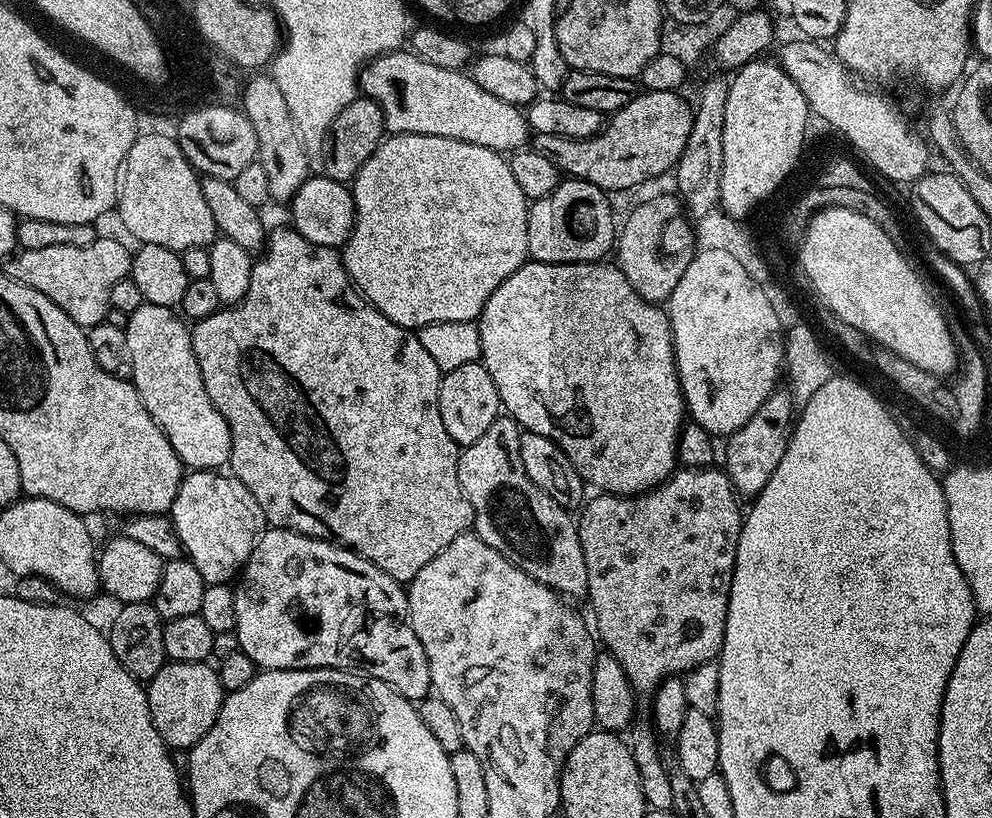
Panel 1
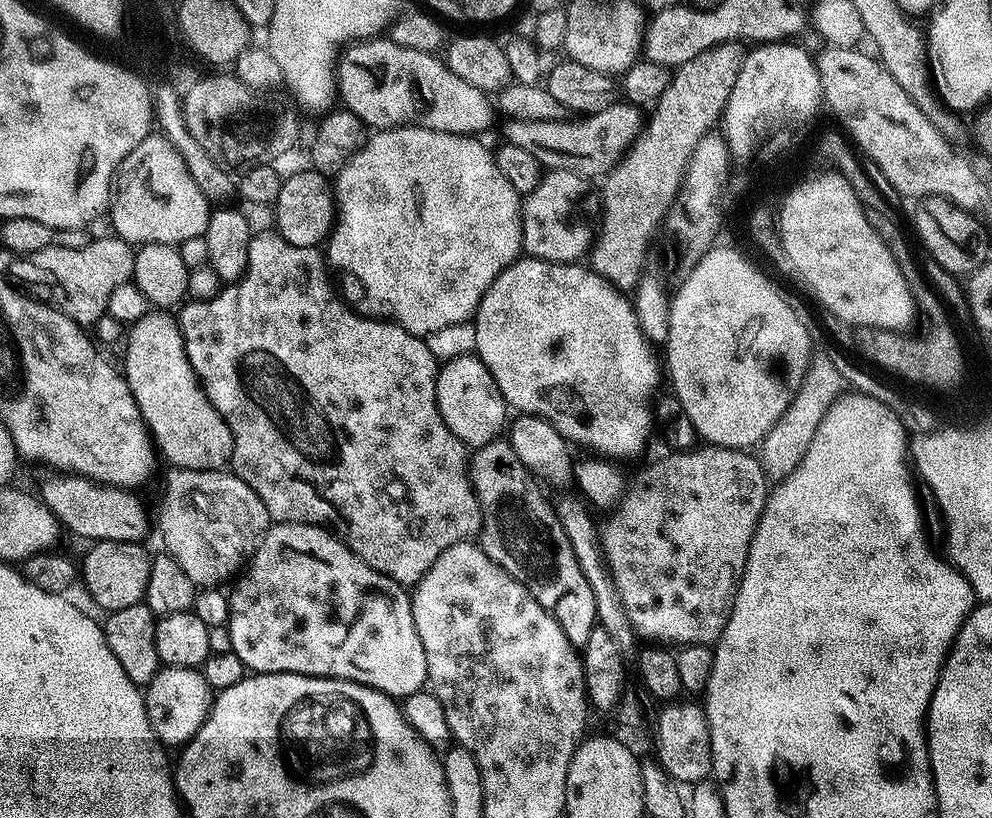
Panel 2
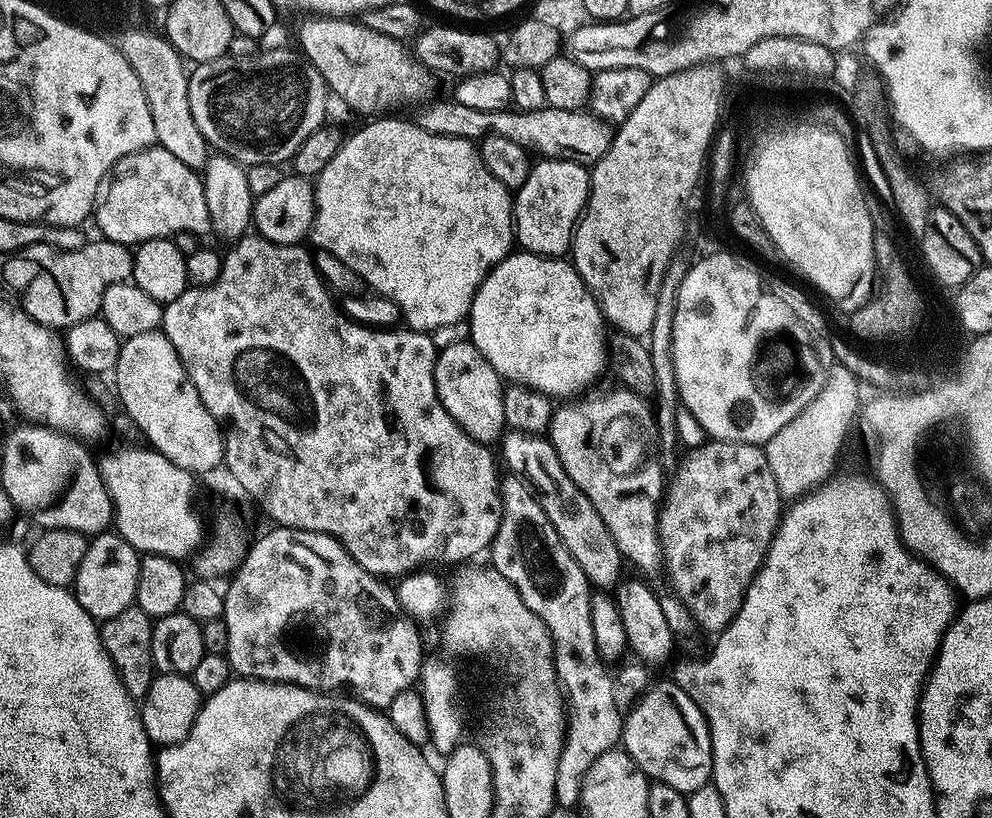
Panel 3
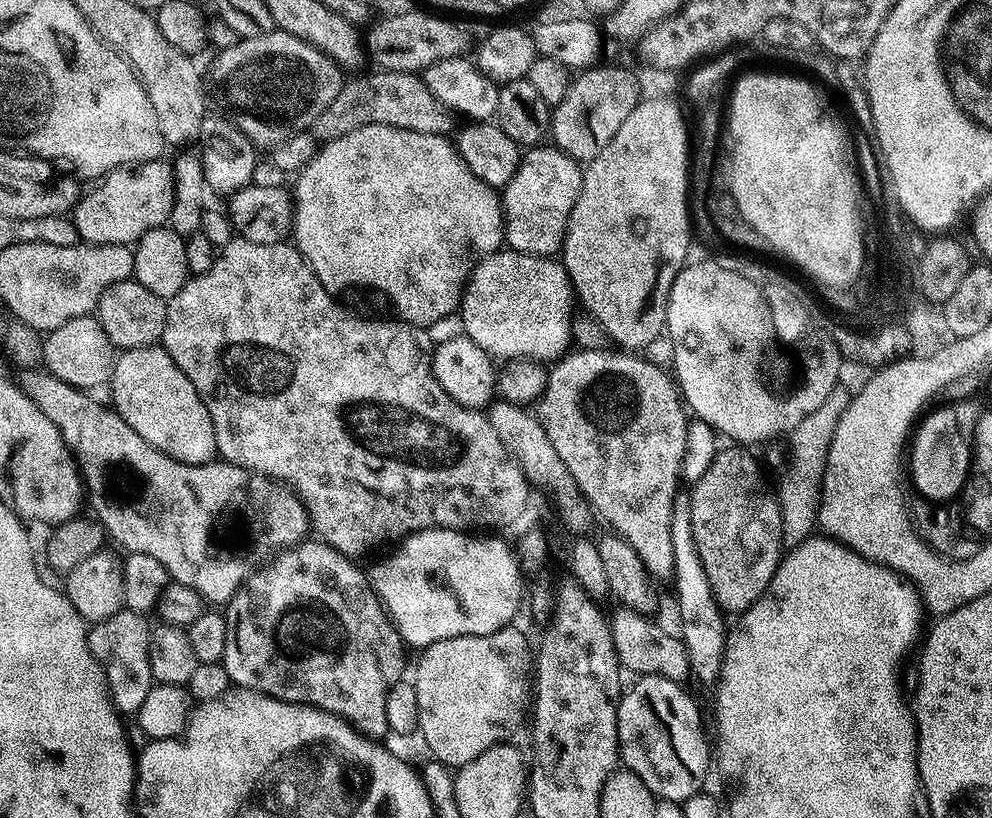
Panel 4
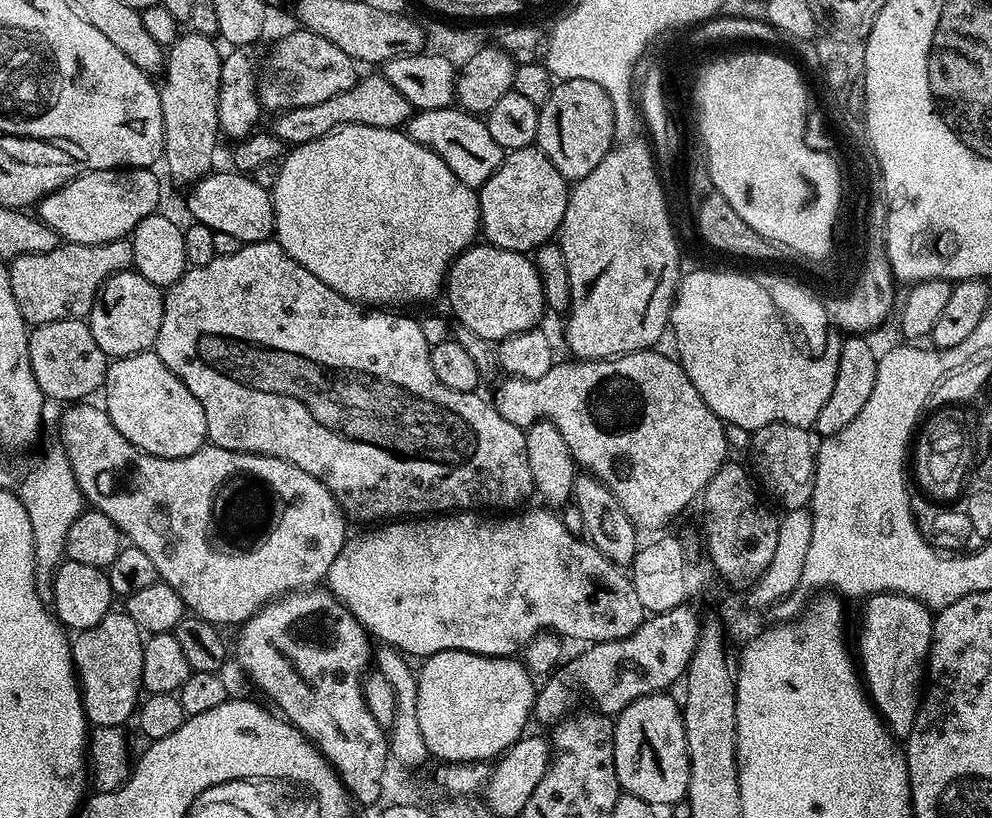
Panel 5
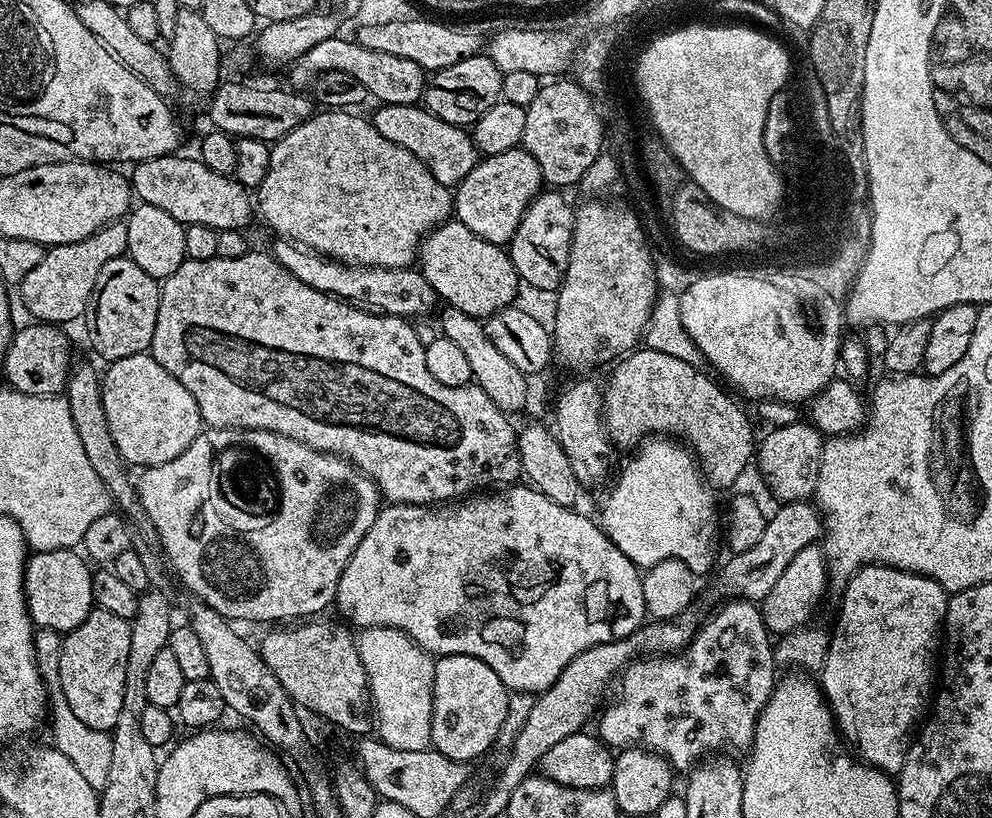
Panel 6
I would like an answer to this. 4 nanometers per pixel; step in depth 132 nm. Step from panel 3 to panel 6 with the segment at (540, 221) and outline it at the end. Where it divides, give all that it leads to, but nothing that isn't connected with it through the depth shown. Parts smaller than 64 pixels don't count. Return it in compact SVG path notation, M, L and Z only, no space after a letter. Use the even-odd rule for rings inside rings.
M522 146L484 156L454 189L455 219L460 220L466 230L474 230L478 238L491 244L507 245L514 238L532 200L541 193L543 184L544 176L538 162L534 162Z

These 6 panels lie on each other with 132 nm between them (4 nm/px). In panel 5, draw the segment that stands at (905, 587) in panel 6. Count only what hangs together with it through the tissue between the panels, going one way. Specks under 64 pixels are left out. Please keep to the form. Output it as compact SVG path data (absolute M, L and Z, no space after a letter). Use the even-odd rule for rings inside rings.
M878 592L863 601L864 613L860 616L860 656L858 652L858 671L864 681L864 687L868 693L869 700L876 707L880 717L884 719L888 726L889 732L897 738L907 738L910 730L916 721L916 715L920 709L920 701L922 699L922 689L926 684L926 665L928 662L928 651L930 650L930 642L932 641L932 621L934 619L933 609L925 606L922 602L918 602L909 596L903 596L897 592Z

